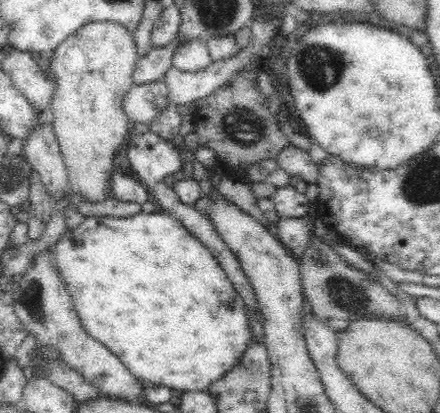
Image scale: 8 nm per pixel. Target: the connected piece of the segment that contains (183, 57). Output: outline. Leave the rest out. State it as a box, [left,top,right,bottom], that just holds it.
[172,39,212,74]

